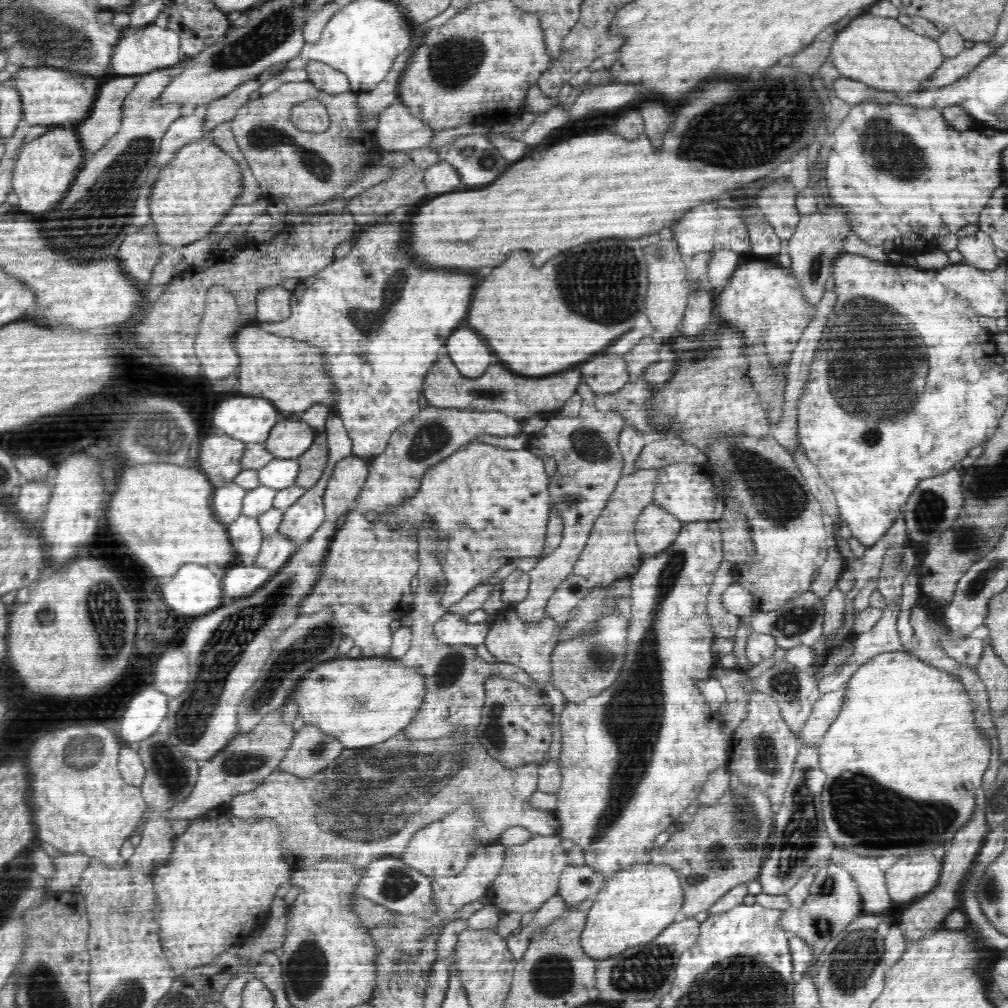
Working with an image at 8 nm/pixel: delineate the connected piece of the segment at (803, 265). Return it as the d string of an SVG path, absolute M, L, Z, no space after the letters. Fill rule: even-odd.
M830 204L824 210L815 210L809 215L801 215L794 236L784 244L784 252L790 255L792 266L789 270L795 272L795 278L802 284L808 303L817 305L827 292L826 282L828 278L833 277L834 260L842 256L843 241L853 232L850 211L838 204Z

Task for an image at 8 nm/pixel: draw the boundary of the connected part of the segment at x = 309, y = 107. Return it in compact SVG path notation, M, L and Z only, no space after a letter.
M314 98L294 104L290 119L298 130L307 133L324 132L331 124L330 112L324 104Z

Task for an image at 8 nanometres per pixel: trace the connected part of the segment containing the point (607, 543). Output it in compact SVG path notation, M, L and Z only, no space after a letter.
M657 469L637 470L620 478L619 484L608 498L606 508L595 520L587 545L580 553L573 566L572 575L580 575L588 579L588 590L600 587L601 583L614 583L627 576L634 576L644 562L635 539L637 518L649 504L653 504L654 480Z

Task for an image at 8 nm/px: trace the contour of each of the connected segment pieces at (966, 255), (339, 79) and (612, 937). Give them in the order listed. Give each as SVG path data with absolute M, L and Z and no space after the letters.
M980 229L970 236L960 238L957 249L963 255L964 262L979 270L995 271L1000 267L993 240Z
M309 60L305 69L308 80L314 83L314 87L328 94L340 94L350 88L350 83L344 73L325 62Z
M636 863L607 879L587 913L580 945L598 961L654 940L679 919L684 892L678 871L668 863Z

